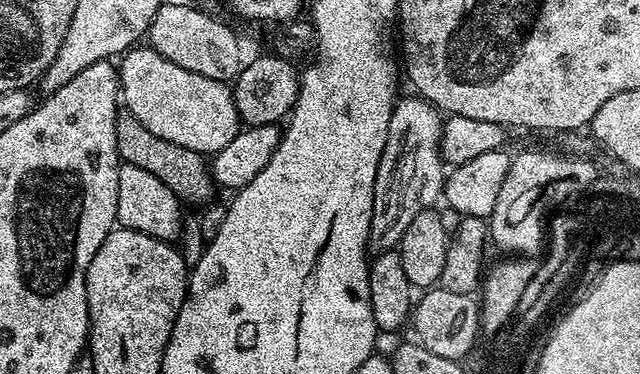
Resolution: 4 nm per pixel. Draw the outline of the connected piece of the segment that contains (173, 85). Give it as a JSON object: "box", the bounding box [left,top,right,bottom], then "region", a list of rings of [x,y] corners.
{"box":[118,46,240,154],"region":[[[151,46],[129,48],[119,61],[118,71],[123,107],[132,112],[134,118],[138,118],[138,122],[142,122],[146,130],[150,130],[150,134],[158,134],[158,138],[166,138],[166,142],[175,142],[177,146],[186,146],[186,150],[214,154],[222,150],[222,146],[227,146],[230,138],[240,133],[240,115],[234,106],[231,87],[225,81],[184,70],[174,62],[168,61]]]}

